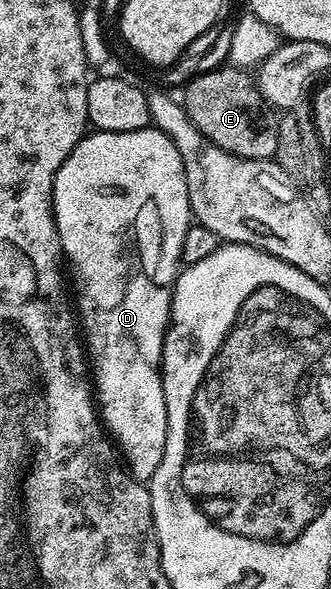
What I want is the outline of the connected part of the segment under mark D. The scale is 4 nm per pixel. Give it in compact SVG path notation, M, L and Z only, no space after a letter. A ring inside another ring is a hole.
M152 125L138 131L94 130L91 141L82 137L77 143L81 146L77 165L81 159L81 167L85 167L85 171L75 171L75 157L69 155L67 161L63 161L53 186L53 217L57 220L57 236L64 258L78 277L75 307L91 360L91 379L95 384L99 418L106 432L115 440L129 474L134 479L148 481L163 461L169 432L161 384L161 354L165 331L171 322L169 307L173 303L175 279L172 274L157 275L157 271L169 271L173 262L176 264L180 260L183 237L191 226L183 161L179 157L179 149L175 149L169 137ZM105 217L109 225L103 225ZM107 231L117 231L117 235L125 235L125 239L131 235L137 245L137 253L133 253L135 259L129 259L127 263L125 259L117 259L117 255L113 255L113 241L103 239L103 233Z

